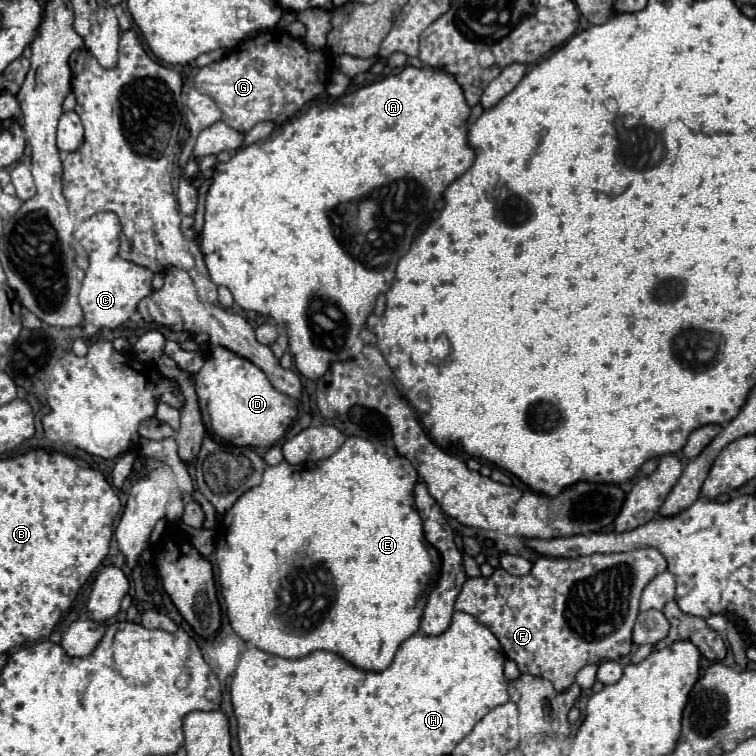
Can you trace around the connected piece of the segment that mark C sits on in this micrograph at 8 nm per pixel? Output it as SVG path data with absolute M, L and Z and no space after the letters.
M98 212L74 228L74 238L78 240L78 244L84 250L90 250L90 266L86 268L86 276L80 288L80 306L84 320L94 324L96 328L118 328L136 312L138 302L154 292L154 272L118 256L120 232L120 220L114 212Z

